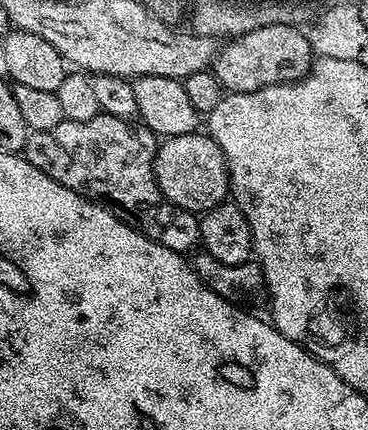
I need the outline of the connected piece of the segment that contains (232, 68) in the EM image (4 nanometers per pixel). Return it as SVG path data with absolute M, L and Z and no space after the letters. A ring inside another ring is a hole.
M267 25L232 39L218 51L213 61L213 71L220 87L226 92L243 93L269 82L281 84L286 79L299 76L307 60L315 60L315 55L305 36L297 26Z

